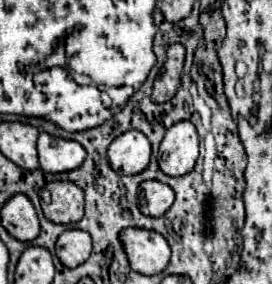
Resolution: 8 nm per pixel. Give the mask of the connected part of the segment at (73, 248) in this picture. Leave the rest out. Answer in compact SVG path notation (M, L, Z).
M76 228L66 230L60 234L56 242L56 254L60 262L68 268L76 268L82 262L86 262L90 252L92 252L92 238L84 230L76 230Z

